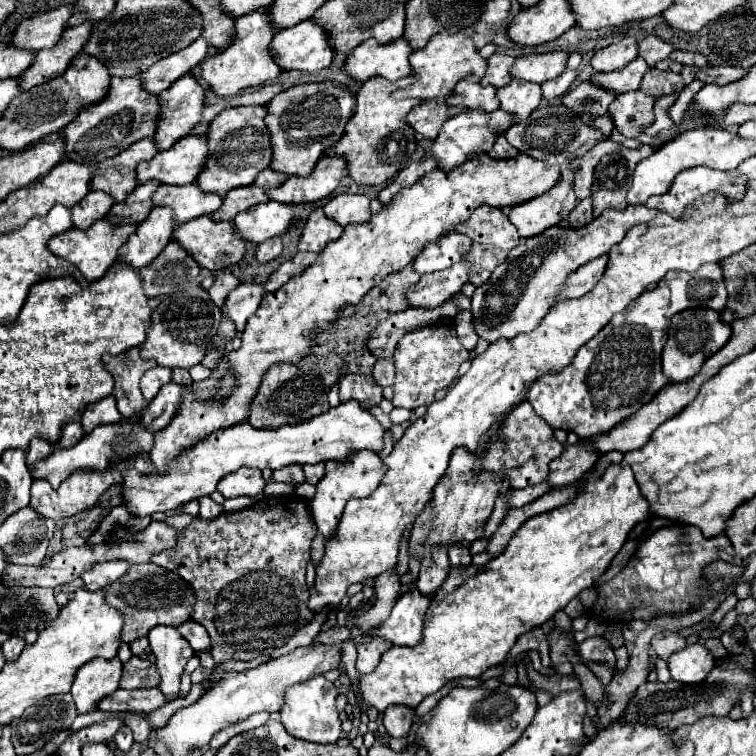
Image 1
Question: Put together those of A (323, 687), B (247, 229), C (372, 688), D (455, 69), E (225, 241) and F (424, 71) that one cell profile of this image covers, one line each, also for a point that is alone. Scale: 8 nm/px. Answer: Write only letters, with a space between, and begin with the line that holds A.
A
B
C
D F
E

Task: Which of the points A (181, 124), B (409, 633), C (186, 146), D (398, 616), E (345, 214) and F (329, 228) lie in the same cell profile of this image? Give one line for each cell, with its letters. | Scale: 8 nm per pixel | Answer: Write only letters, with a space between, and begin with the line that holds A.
A
B D
C
E
F

